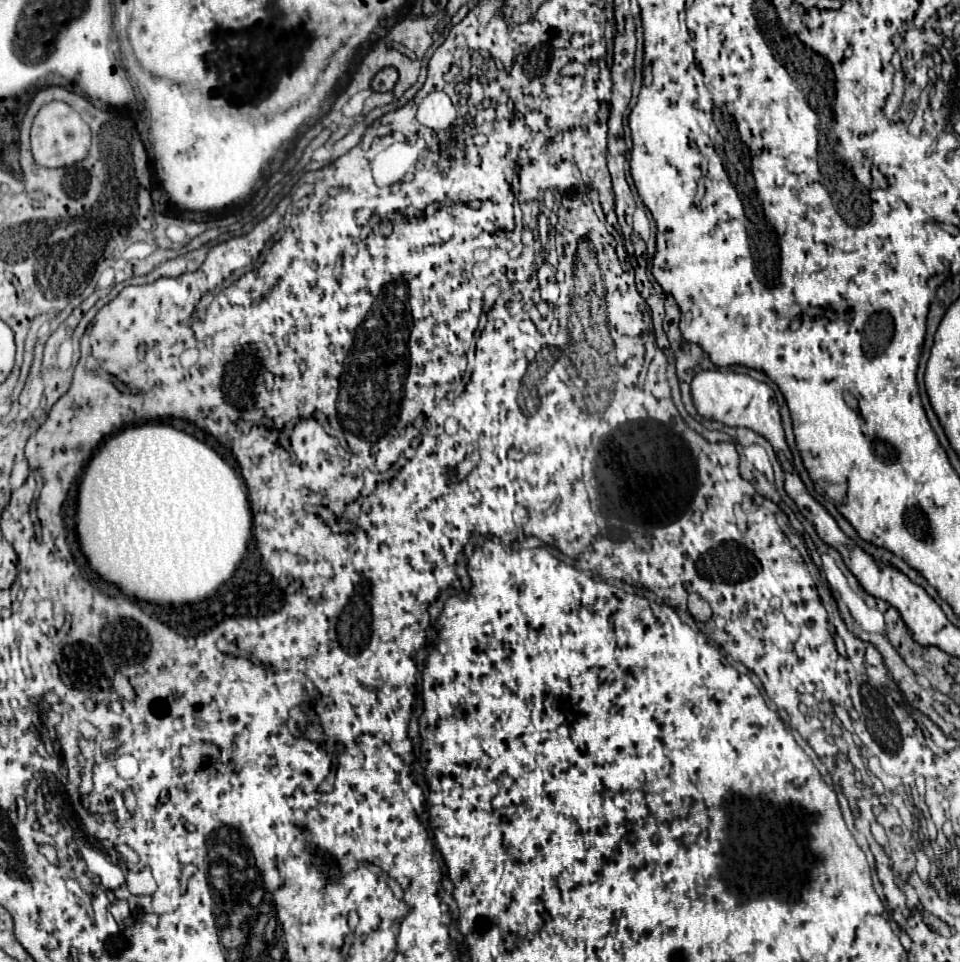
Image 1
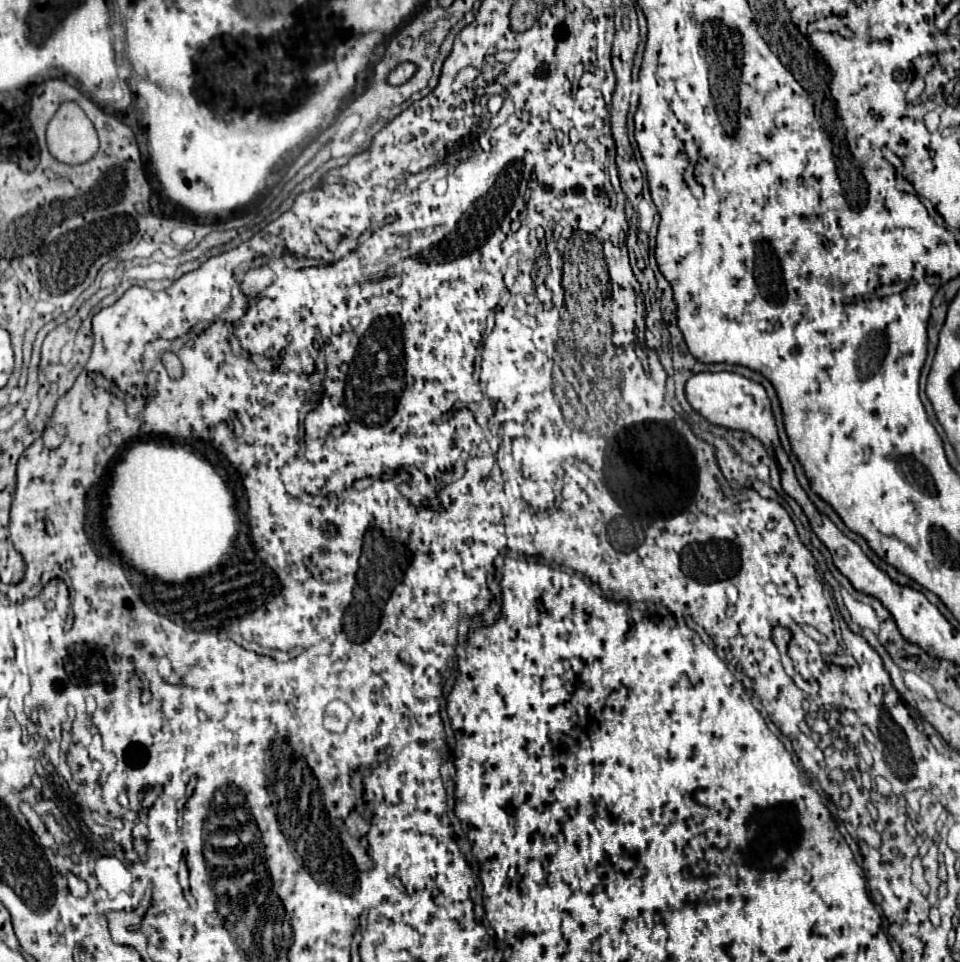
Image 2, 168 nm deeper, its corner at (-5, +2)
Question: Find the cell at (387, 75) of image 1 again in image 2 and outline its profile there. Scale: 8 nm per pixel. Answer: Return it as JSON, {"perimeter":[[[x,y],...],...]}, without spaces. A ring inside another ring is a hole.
{"perimeter":[[[402,63],[402,65],[398,65],[392,73],[390,73],[390,77],[388,77],[388,83],[390,85],[402,85],[402,83],[406,83],[414,73],[416,73],[416,65],[414,63]]]}

